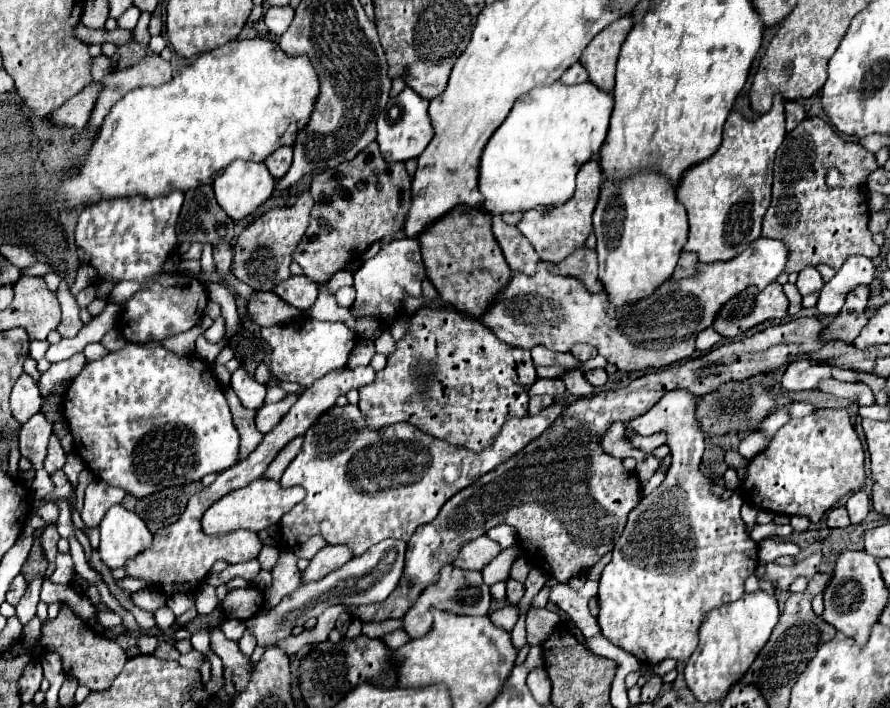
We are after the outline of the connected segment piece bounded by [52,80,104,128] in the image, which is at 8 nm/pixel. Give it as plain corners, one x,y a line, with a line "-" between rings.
92,82
84,90
80,90
76,96
66,100
60,108
52,112
52,122
64,124
64,126
76,126
84,128
88,124
88,118
94,110
94,104
102,92
102,82

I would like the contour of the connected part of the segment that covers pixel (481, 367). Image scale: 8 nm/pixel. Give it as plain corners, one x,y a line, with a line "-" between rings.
420,308
412,320
410,320
410,328
406,332
406,336
396,342
396,352
388,356
388,364
384,370
380,370
376,374
376,380
370,384
370,386
364,386
360,388
360,402
358,402
358,408
360,412
364,414
364,420
366,420
366,426
370,430
380,430
382,426
390,426
390,424
396,424
396,422
410,422
414,426
418,426
422,432
428,432
432,436
438,436
438,438
446,438
450,444
460,444
460,446
466,446
470,450
482,450
486,448
494,436
498,434
498,430
502,428
502,424
510,418
522,418
528,414
528,400
526,400
526,388
520,386
520,376
526,376
526,372
536,372
534,364
532,364
532,358
530,358
530,350
518,350
514,346
506,346
506,342
494,338
494,334
490,334
490,330
486,330
486,326
482,326
478,320
464,320
468,316
462,316
460,312
456,310
430,310
430,308

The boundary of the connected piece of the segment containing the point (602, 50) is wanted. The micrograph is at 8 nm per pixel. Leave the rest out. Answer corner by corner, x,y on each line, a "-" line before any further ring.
630,16
616,20
614,24
606,26
600,34
596,34
580,56
580,64
586,68
590,82
604,92
614,90
616,60
630,28
632,28

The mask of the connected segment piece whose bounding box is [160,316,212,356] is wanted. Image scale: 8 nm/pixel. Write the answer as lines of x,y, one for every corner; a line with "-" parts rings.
204,316
200,322
198,322
198,326
194,326
194,330
190,330
190,332
184,332
184,334
176,334
176,336
168,336
168,338
164,338
160,344
166,348
166,350
170,350
170,352
174,352
174,354
178,354
178,356
190,356
190,354
194,354
194,342
196,342
196,338
208,328
212,324
212,318
208,318
208,316

